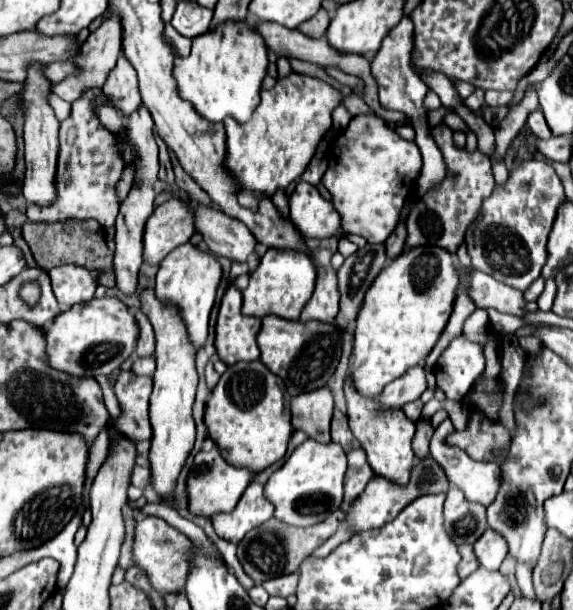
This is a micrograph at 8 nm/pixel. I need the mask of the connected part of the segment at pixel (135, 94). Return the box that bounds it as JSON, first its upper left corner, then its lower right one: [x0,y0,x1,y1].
[104,56,142,116]

